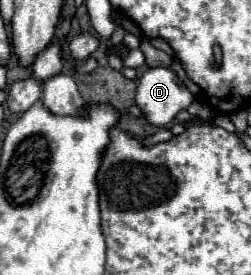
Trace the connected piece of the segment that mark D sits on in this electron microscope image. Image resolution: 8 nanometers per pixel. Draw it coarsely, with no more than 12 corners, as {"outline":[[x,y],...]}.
{"outline":[[149,68],[137,106],[155,126],[189,108],[193,94],[171,68]]}

